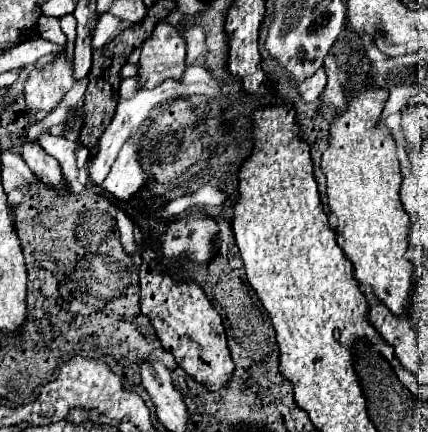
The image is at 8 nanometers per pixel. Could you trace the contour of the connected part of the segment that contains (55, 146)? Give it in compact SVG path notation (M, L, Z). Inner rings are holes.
M42 134L38 142L50 156L54 156L60 162L64 176L70 180L73 192L75 194L84 192L85 186L78 180L78 166L76 166L76 154L74 154L76 144L64 136L52 136L52 134Z

